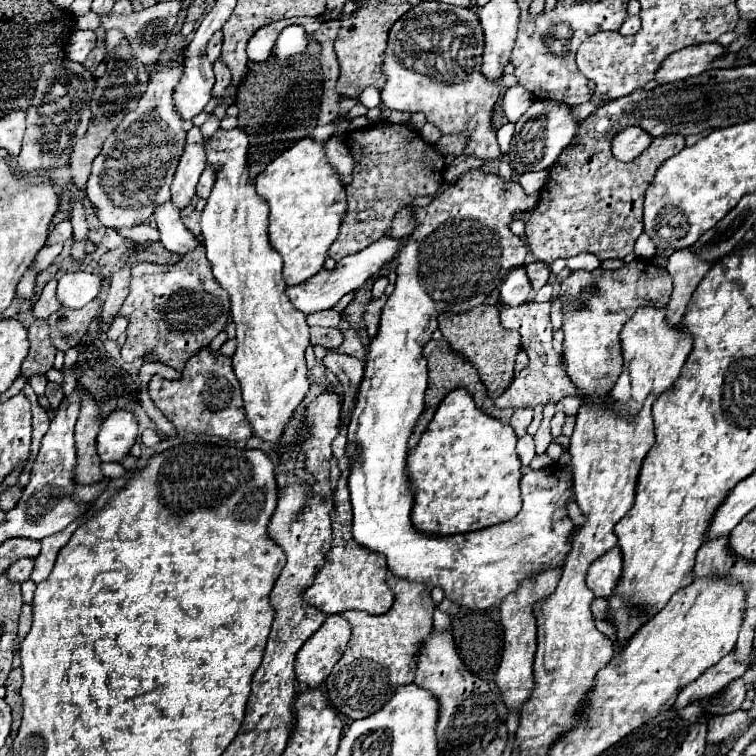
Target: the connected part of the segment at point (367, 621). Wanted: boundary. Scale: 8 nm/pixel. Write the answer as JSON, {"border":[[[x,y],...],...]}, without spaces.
{"border":[[[389,575],[387,585],[395,593],[395,603],[385,615],[369,615],[359,611],[343,613],[353,629],[353,635],[343,657],[333,667],[325,683],[331,703],[349,719],[369,717],[393,697],[399,685],[413,681],[417,653],[421,643],[433,631],[435,603],[429,587],[395,575]]]}

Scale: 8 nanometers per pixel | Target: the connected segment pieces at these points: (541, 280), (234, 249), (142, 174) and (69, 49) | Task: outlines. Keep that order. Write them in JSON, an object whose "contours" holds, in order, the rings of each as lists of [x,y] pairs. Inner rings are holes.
{"contours":[[[[529,263],[525,265],[527,269],[527,275],[529,275],[529,281],[531,281],[531,287],[533,289],[541,289],[547,281],[549,281],[549,267],[543,265],[543,263]]],[[[239,127],[235,129],[217,129],[205,145],[207,163],[215,169],[215,185],[207,199],[207,205],[201,215],[201,235],[203,245],[207,247],[207,259],[211,261],[213,275],[219,285],[231,297],[231,317],[237,325],[237,351],[233,355],[233,371],[239,379],[247,419],[253,425],[253,431],[263,441],[277,441],[283,433],[285,423],[291,419],[295,407],[303,401],[309,391],[307,365],[305,365],[305,347],[309,345],[309,325],[305,315],[293,307],[289,297],[285,297],[285,281],[281,275],[281,255],[269,243],[269,205],[263,201],[249,177],[247,169],[247,133]]],[[[179,59],[173,67],[165,67],[159,73],[151,75],[151,81],[147,85],[147,91],[137,103],[137,109],[127,113],[121,121],[121,125],[115,129],[113,139],[107,139],[103,143],[101,153],[93,161],[93,169],[87,181],[87,199],[93,201],[93,205],[99,209],[99,223],[103,227],[135,227],[141,225],[145,219],[153,215],[153,209],[161,205],[165,199],[171,197],[169,185],[173,181],[179,157],[183,153],[185,145],[185,131],[181,129],[183,119],[175,113],[173,107],[173,89],[183,73],[183,59]]],[[[75,31],[73,37],[69,39],[69,43],[65,45],[65,55],[73,61],[85,63],[87,55],[95,47],[95,41],[97,41],[95,31]]]]}

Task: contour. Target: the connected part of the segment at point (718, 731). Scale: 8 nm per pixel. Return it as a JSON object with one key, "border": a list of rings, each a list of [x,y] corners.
{"border":[[[737,709],[737,711],[727,713],[727,715],[717,715],[717,721],[713,721],[713,725],[709,725],[707,745],[713,745],[713,741],[723,741],[731,733],[735,733],[747,721],[747,715],[745,713],[747,711]]]}

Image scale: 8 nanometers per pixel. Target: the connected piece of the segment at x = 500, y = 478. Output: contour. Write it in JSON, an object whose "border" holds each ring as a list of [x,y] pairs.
{"border":[[[465,389],[451,391],[441,401],[441,405],[435,411],[435,417],[427,425],[417,447],[407,457],[407,477],[411,483],[415,503],[411,509],[413,525],[423,533],[455,535],[499,525],[513,519],[521,509],[521,461],[515,453],[515,443],[517,435],[509,423],[503,423],[483,413]]]}

